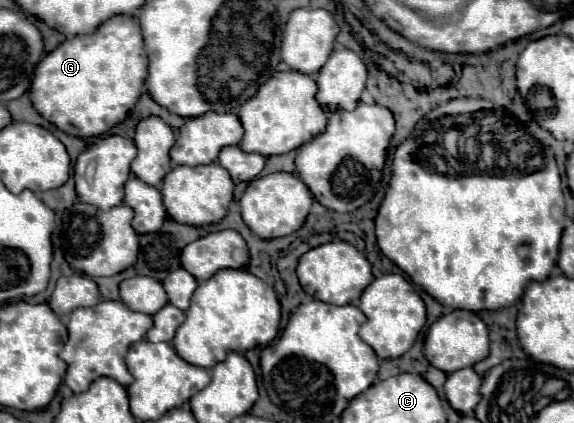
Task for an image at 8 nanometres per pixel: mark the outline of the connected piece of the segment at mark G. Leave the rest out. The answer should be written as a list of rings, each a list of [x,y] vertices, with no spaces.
[[[131,16],[105,20],[91,36],[75,36],[61,42],[35,68],[31,102],[35,110],[65,134],[93,138],[121,124],[141,96],[147,76],[141,26]]]

